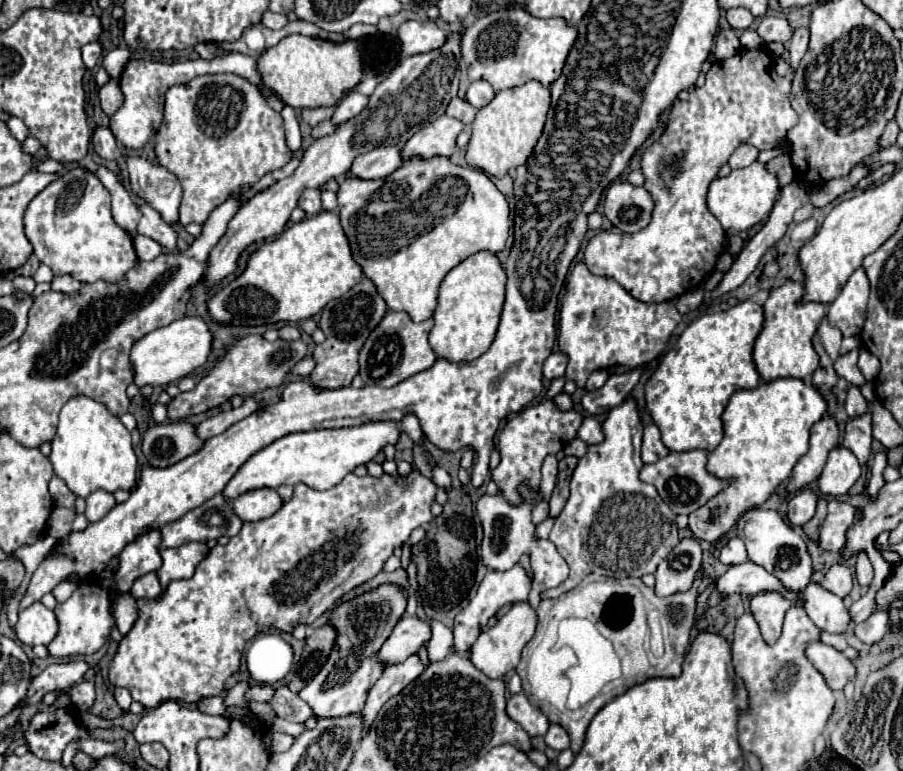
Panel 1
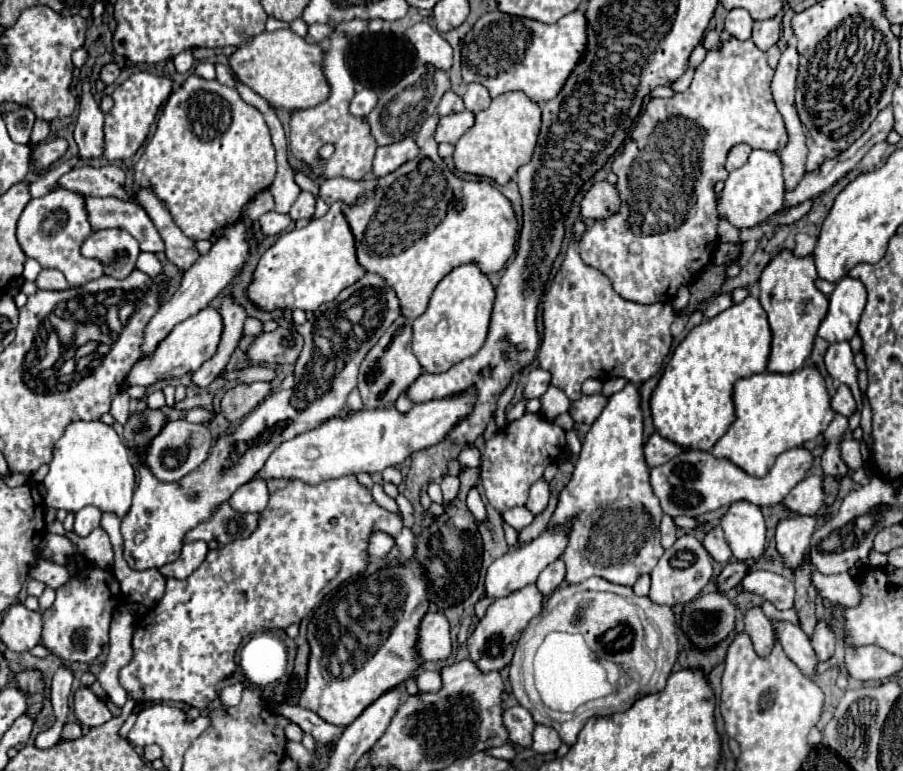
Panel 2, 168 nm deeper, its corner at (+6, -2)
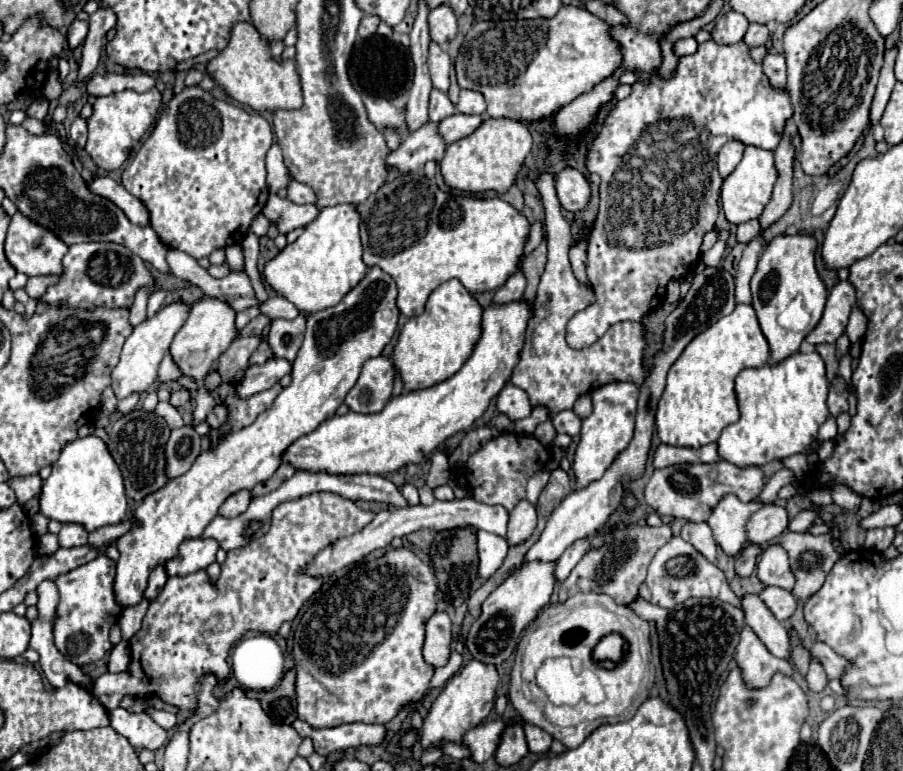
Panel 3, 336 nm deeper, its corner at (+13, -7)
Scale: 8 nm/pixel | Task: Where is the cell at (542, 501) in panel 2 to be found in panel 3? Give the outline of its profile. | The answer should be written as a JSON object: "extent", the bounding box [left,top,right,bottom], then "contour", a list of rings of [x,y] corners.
{"extent":[506,500,536,546],"contour":[[[522,500],[510,512],[510,522],[508,522],[508,532],[506,532],[508,546],[524,544],[532,536],[534,528],[536,528],[536,510],[528,500]]]}

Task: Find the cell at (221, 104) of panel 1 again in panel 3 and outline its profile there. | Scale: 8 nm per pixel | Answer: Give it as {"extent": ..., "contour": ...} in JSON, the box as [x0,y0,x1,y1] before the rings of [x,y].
{"extent":[122,86,272,260],"contour":[[[188,86],[160,112],[152,134],[124,170],[122,186],[148,208],[150,226],[164,246],[182,250],[196,260],[208,258],[212,250],[240,244],[252,220],[262,212],[268,198],[264,156],[270,146],[272,128],[260,114],[216,100],[198,86]]]}

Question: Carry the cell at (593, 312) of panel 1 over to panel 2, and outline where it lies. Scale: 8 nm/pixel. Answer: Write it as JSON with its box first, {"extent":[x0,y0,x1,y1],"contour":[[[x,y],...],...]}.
{"extent":[537,243,673,401],"contour":[[[569,243],[565,261],[543,299],[545,331],[537,353],[539,367],[551,371],[551,385],[563,389],[571,401],[581,397],[581,385],[589,377],[601,381],[625,377],[633,383],[643,383],[657,375],[671,349],[669,327],[673,317],[671,303],[639,305],[617,295],[611,281],[585,265],[577,253],[577,245]]]}

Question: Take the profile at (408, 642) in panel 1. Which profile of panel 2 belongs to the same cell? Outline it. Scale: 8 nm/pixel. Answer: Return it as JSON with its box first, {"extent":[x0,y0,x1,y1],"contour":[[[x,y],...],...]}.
{"extent":[417,613,451,661],"contour":[[[425,613],[417,629],[417,659],[419,661],[439,661],[447,659],[451,653],[449,623],[439,613]]]}

